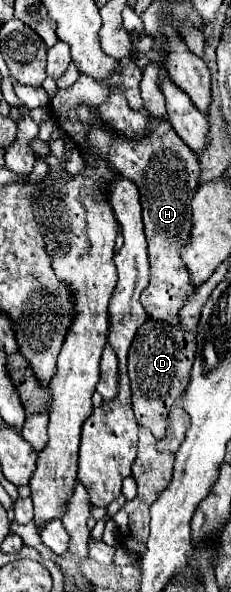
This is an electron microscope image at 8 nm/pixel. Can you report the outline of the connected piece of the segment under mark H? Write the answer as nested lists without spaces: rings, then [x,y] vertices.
[[[130,57],[120,61],[122,71],[108,79],[108,83],[98,83],[88,75],[80,75],[80,79],[70,89],[60,89],[56,97],[50,101],[52,119],[56,125],[74,139],[80,151],[96,151],[98,157],[106,159],[110,167],[120,173],[122,177],[134,181],[140,191],[142,203],[142,219],[144,219],[144,235],[148,239],[148,259],[150,259],[150,285],[142,291],[142,305],[152,319],[162,319],[172,325],[180,325],[180,309],[184,307],[186,299],[196,291],[188,283],[190,275],[180,259],[180,247],[188,243],[188,235],[192,229],[192,209],[190,199],[198,189],[200,177],[200,163],[196,155],[188,149],[186,143],[174,133],[172,125],[164,119],[154,121],[154,129],[142,141],[130,141],[118,137],[114,131],[104,131],[104,127],[92,127],[90,131],[84,129],[82,123],[76,119],[76,105],[86,103],[98,107],[108,95],[110,85],[118,85],[120,91],[126,95],[132,109],[142,111],[142,97],[140,97],[140,79],[142,71],[132,63]]]

